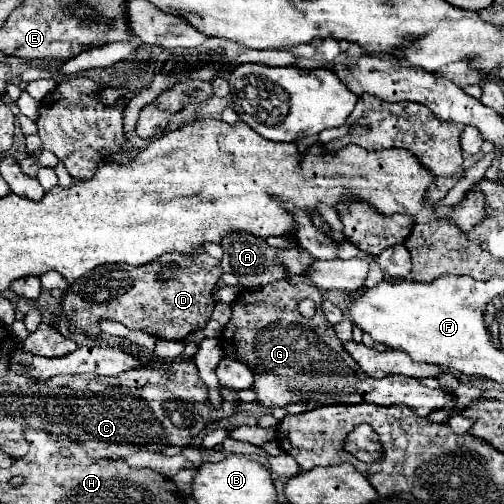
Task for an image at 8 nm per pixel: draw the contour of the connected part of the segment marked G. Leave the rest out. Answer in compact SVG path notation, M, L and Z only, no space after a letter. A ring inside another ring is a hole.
M277 281L255 291L241 293L231 303L233 315L219 335L221 347L225 357L237 359L249 367L253 367L253 359L257 359L257 367L253 369L255 383L251 389L255 391L261 407L283 407L289 413L305 413L323 405L339 403L339 399L351 403L361 399L377 405L403 403L419 417L425 417L429 411L443 409L451 401L457 401L453 393L429 389L413 377L387 375L381 381L375 381L365 375L325 319L321 301L321 291L313 285ZM307 297L317 303L317 311L311 319L305 319L297 311L297 303Z

